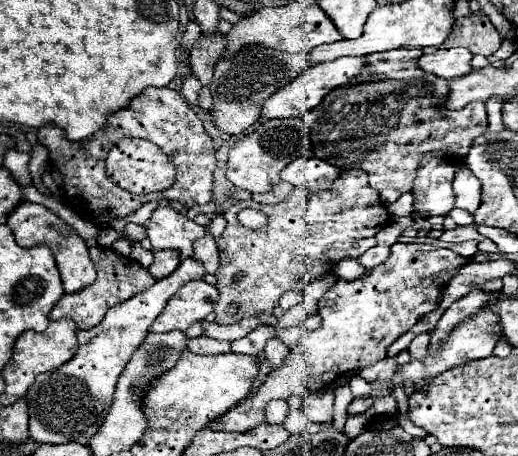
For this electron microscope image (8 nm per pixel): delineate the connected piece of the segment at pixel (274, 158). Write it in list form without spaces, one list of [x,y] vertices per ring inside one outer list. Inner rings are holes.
[[[272,119],[256,127],[250,135],[242,137],[228,155],[226,177],[248,193],[272,191],[272,185],[280,181],[280,171],[296,157],[312,157],[312,143],[304,119]]]

